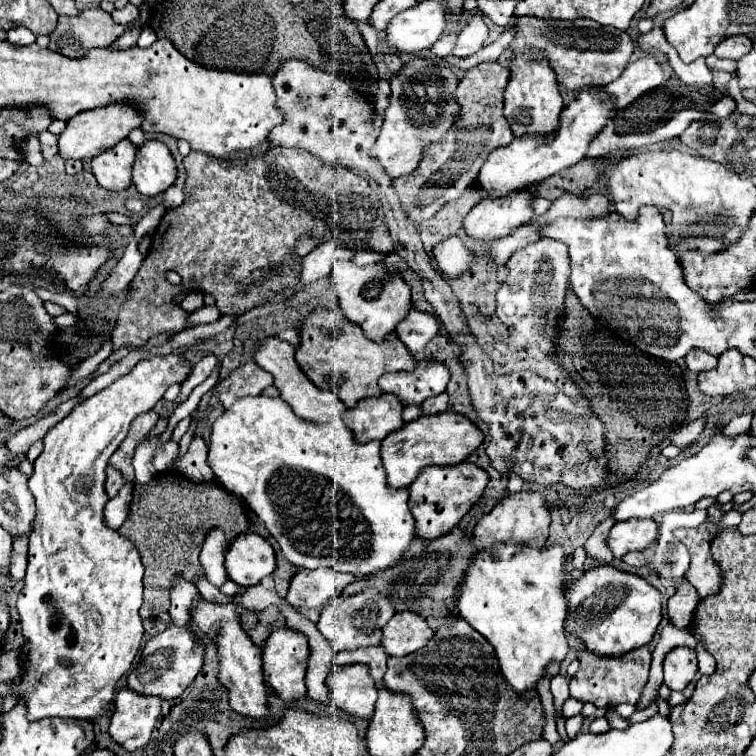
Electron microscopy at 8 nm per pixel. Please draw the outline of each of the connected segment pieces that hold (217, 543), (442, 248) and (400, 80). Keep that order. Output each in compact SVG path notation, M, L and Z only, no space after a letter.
M213 529L203 543L201 565L205 569L209 583L213 583L215 587L221 587L227 581L223 557L225 557L225 537L219 529Z
M449 237L443 243L439 243L433 255L437 257L437 269L447 277L457 277L465 273L469 263L473 261L473 255L463 247L459 237Z
M413 57L399 75L391 79L391 105L385 111L385 123L381 127L381 135L377 137L375 147L371 149L371 157L379 161L385 173L395 179L405 173L411 173L415 165L421 161L423 149L429 143L441 139L441 135L455 123L459 105L455 101L457 77L445 65L437 65L431 59Z

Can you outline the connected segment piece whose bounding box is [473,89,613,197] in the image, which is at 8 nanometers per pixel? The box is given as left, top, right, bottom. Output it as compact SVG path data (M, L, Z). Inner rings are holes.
M585 89L577 91L577 99L563 109L561 113L561 125L555 133L549 135L525 135L515 137L511 145L499 147L491 151L487 161L483 163L479 177L475 179L475 187L485 193L487 197L507 197L515 191L531 189L535 183L541 183L543 179L575 165L585 157L585 151L591 143L591 139L603 129L607 123L607 115L611 111L613 101L603 95L601 89Z

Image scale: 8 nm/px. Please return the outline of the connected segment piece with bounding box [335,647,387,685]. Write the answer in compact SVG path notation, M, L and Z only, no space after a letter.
M363 647L363 649L355 649L355 651L343 651L337 653L335 657L337 665L367 665L371 677L375 679L375 683L379 685L385 673L385 663L387 663L387 655L383 651L383 647Z

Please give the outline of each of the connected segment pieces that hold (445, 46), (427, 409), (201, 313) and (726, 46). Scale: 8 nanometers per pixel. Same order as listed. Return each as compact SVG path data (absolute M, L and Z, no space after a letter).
M443 35L443 37L431 47L431 57L443 59L443 57L451 55L451 51L453 51L453 47L455 47L455 41L457 41L457 35Z
M441 393L439 397L431 397L423 401L421 405L421 415L437 415L447 409L447 393Z
M203 305L199 311L195 311L187 317L187 327L195 327L201 323L215 323L219 317L221 317L221 313L215 305Z
M727 37L721 41L715 49L715 55L721 59L733 59L739 61L743 55L747 55L753 49L753 41L749 37Z

